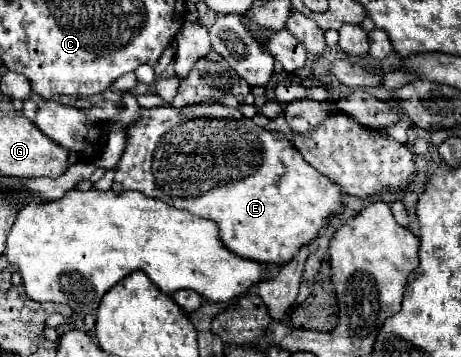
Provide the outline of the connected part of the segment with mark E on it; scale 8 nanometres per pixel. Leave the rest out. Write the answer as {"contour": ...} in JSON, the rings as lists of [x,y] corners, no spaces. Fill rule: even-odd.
{"contour":[[[138,112],[132,124],[128,124],[128,140],[116,166],[112,190],[136,190],[174,208],[214,220],[220,226],[220,238],[234,254],[276,266],[288,264],[302,246],[318,238],[318,230],[326,220],[344,210],[342,190],[336,182],[312,168],[284,134],[262,130],[248,118],[198,118],[162,124],[142,122]]]}

